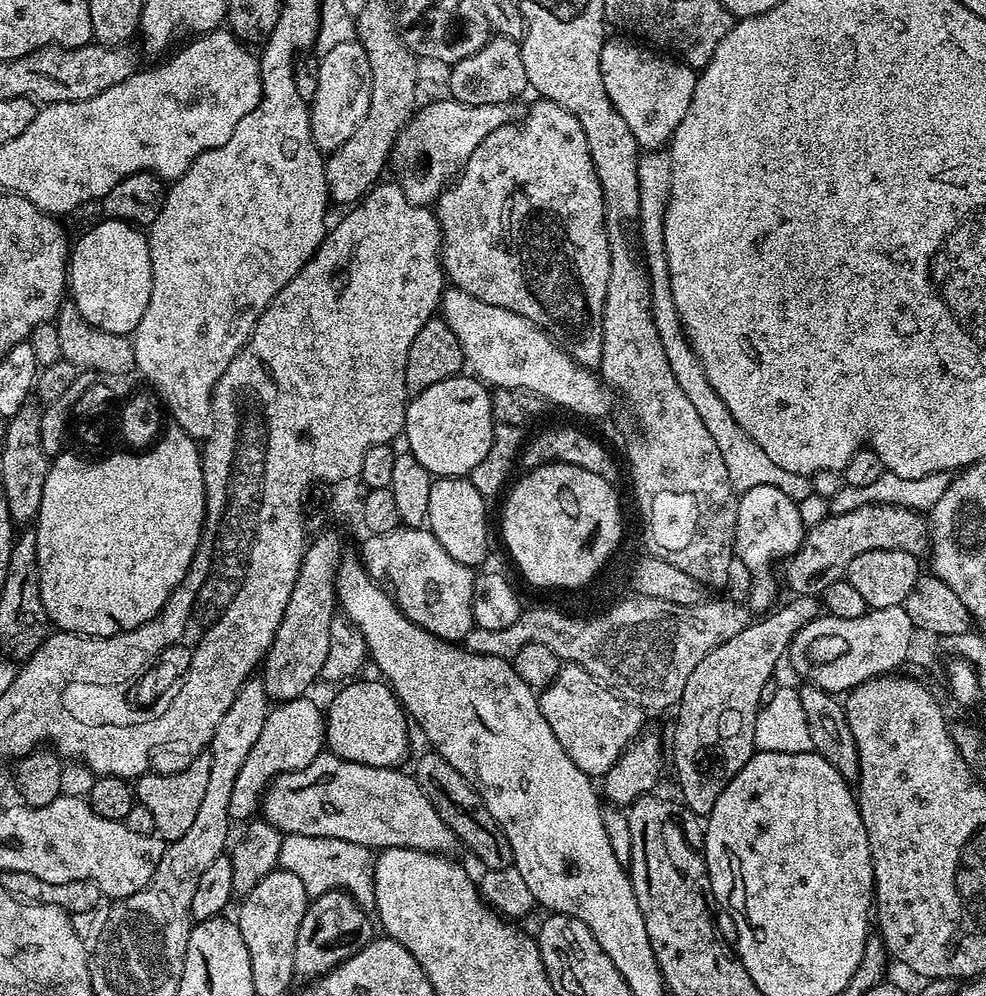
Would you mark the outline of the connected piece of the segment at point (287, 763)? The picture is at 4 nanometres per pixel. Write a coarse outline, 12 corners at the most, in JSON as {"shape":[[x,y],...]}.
{"shape":[[308,699],[269,711],[230,794],[251,821],[277,776],[325,751],[326,716]]}

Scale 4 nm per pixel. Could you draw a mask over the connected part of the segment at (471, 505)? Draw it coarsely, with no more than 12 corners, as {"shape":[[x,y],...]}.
{"shape":[[463,476],[433,479],[427,527],[475,569],[489,505]]}

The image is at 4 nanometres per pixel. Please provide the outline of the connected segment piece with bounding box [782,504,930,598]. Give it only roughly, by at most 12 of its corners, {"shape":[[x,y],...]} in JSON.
{"shape":[[867,504],[825,516],[783,561],[789,593],[823,597],[870,550],[920,558],[929,521]]}

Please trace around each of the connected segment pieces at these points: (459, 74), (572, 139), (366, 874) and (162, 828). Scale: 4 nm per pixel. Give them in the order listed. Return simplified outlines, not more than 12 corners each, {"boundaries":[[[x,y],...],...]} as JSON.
{"boundaries":[[[493,35],[451,65],[451,99],[482,106],[528,88],[519,43]],[[540,98],[435,201],[445,277],[599,369],[604,195]],[[285,835],[279,867],[313,897],[375,909],[374,856],[342,838]],[[210,754],[170,774],[147,772],[135,799],[165,842],[190,830],[206,795]]]}

